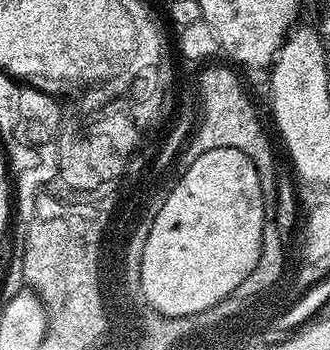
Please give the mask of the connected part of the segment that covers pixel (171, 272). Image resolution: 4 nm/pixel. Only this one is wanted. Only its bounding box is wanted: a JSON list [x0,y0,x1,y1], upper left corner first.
[140,148,264,316]

